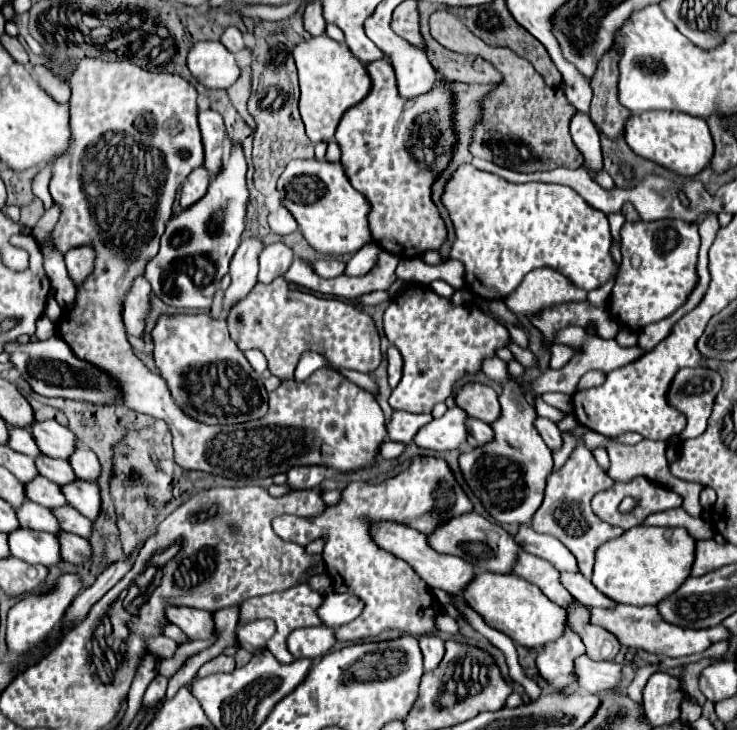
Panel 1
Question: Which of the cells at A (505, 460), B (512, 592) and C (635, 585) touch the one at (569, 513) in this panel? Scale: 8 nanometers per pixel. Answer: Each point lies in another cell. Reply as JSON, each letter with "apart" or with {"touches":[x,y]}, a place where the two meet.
{"A":{"touches":[542,498]},"B":"apart","C":{"touches":[598,548]}}

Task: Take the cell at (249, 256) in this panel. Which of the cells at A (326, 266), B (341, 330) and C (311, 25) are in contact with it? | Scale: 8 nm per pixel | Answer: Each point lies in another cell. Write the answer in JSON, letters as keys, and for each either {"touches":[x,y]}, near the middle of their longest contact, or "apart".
{"A":"apart","B":{"touches":[239,301]},"C":"apart"}

